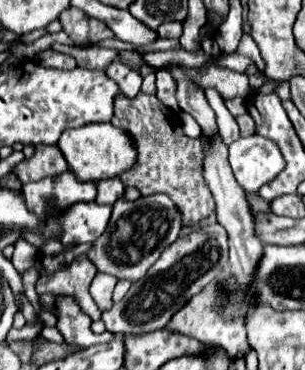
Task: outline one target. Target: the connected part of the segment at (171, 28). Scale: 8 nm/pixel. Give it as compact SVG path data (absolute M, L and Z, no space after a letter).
M165 22L157 28L161 38L179 38L181 36L181 22Z

